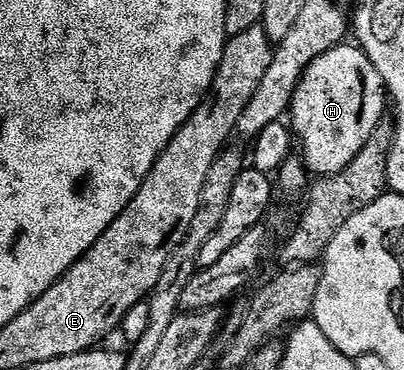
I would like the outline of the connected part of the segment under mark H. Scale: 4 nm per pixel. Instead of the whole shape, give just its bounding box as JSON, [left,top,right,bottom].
[288,43,388,177]

